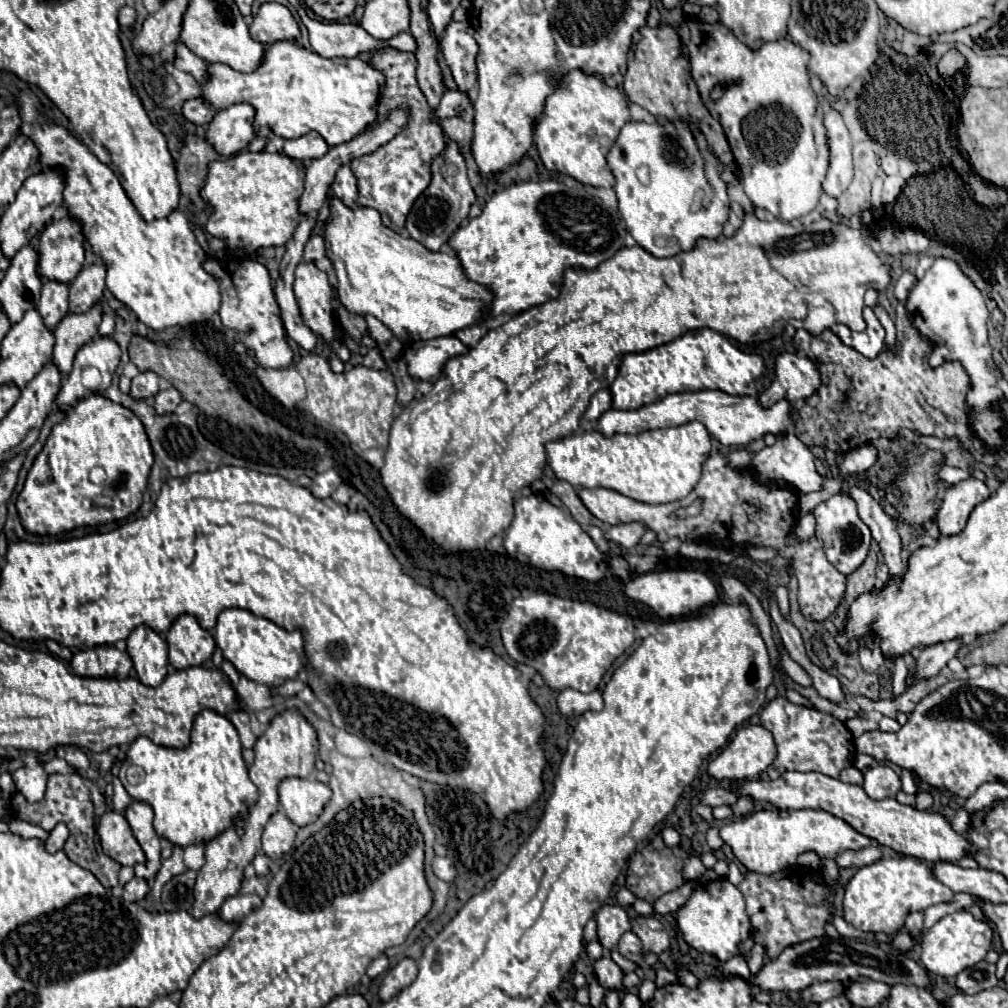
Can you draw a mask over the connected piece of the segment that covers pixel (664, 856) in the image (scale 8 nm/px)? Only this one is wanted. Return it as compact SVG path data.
M660 833L640 851L636 851L628 861L626 871L626 889L630 889L638 899L654 903L654 899L682 887L686 881L682 877L682 859L686 853L680 847L666 847Z

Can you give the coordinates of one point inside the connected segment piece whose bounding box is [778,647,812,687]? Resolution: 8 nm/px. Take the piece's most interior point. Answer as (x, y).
(794, 670)

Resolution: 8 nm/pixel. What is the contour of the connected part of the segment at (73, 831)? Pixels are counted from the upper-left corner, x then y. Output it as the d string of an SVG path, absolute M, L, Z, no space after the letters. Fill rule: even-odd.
M50 775L48 779L48 791L44 795L42 801L38 803L28 803L20 793L16 793L12 797L12 817L16 819L24 819L32 825L38 825L46 831L52 831L54 825L58 823L66 823L66 827L70 829L70 837L64 845L64 853L74 861L78 863L80 867L88 869L92 875L96 875L96 879L106 887L106 889L112 889L118 885L118 871L120 871L120 865L110 859L108 855L104 855L104 851L100 849L98 845L98 837L96 837L96 819L94 819L94 803L92 803L92 795L90 795L90 789L92 789L92 781L90 779L84 779L80 775Z

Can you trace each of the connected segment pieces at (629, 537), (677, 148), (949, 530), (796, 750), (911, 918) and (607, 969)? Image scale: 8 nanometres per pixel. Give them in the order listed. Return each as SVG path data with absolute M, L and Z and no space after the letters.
M620 523L620 525L614 525L608 531L604 531L604 539L608 543L616 543L620 547L630 549L630 547L638 545L644 531L646 531L646 527L642 523Z
M662 119L654 123L628 121L620 129L616 143L606 155L608 167L616 179L614 191L618 197L620 215L626 221L626 227L630 235L636 239L636 243L654 257L674 257L678 253L690 251L694 249L698 239L718 239L722 235L724 223L728 221L730 201L726 193L726 183L720 177L716 179L708 177L706 161L698 153L700 149L688 123Z
M974 477L960 481L958 485L952 485L944 495L942 509L936 513L936 523L940 527L940 533L946 537L958 535L964 529L970 511L978 503L986 501L988 495L990 495L988 487Z
M776 697L760 711L760 723L772 733L778 753L766 771L770 779L778 779L784 771L818 771L828 777L838 777L842 769L854 763L856 749L852 733L842 721L814 707L794 705L786 697Z
M920 911L910 913L910 915L908 915L906 929L908 929L914 937L920 937L920 931L922 931L922 921L924 921L924 913L920 913Z
M604 955L602 959L598 959L594 963L594 975L604 989L620 989L622 987L624 971L608 955Z

